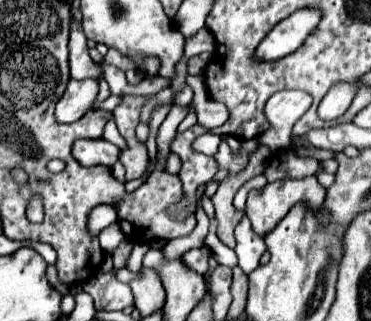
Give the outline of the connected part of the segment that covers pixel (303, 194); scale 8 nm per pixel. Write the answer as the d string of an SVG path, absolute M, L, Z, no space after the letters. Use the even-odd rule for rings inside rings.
M307 176L307 178L301 178L301 180L283 180L283 182L279 180L279 182L267 184L261 192L251 192L251 196L247 198L245 214L247 214L249 220L251 220L253 232L255 232L257 236L265 238L265 236L283 220L283 216L285 216L295 204L305 204L305 206L311 208L311 210L319 210L323 200L325 200L325 190L323 190L323 186L319 186L319 182L317 182L315 176Z

